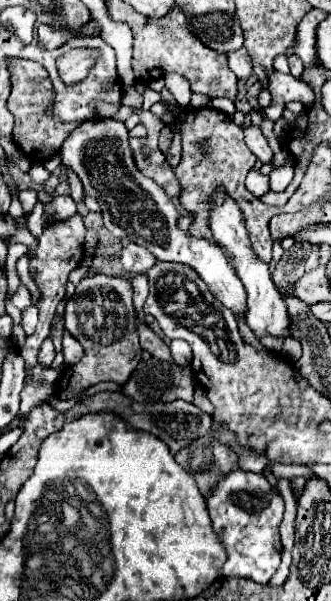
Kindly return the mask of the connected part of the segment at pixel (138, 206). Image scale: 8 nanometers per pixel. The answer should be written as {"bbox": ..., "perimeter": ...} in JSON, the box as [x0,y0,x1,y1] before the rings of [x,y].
{"bbox":[61,119,245,313],"perimeter":[[[113,119],[111,133],[107,121],[81,123],[61,145],[61,161],[65,169],[71,169],[81,179],[85,193],[99,203],[105,227],[113,237],[123,243],[145,247],[157,257],[157,261],[175,261],[193,267],[225,307],[233,313],[245,313],[245,289],[221,245],[179,229],[179,211],[173,199],[161,189],[161,185],[137,171],[129,149],[129,131],[123,121]]]}

